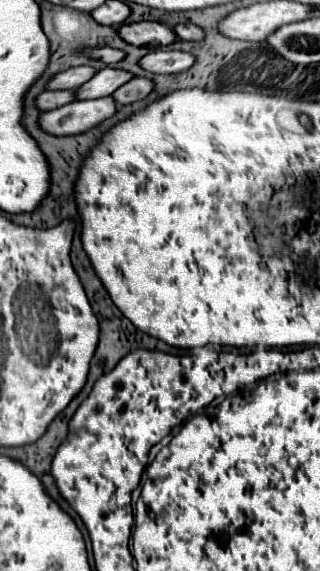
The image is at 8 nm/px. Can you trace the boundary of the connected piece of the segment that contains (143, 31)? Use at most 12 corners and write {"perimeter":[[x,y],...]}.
{"perimeter":[[156,21],[116,27],[136,47],[166,47],[176,41]]}

